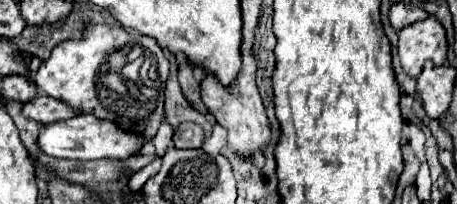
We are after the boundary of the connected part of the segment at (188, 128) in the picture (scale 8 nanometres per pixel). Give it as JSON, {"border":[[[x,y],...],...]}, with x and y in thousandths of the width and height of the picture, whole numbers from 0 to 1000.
{"border":[[[398,598],[381,657],[381,716],[385,725],[442,725],[446,696],[446,637],[433,608]]]}

